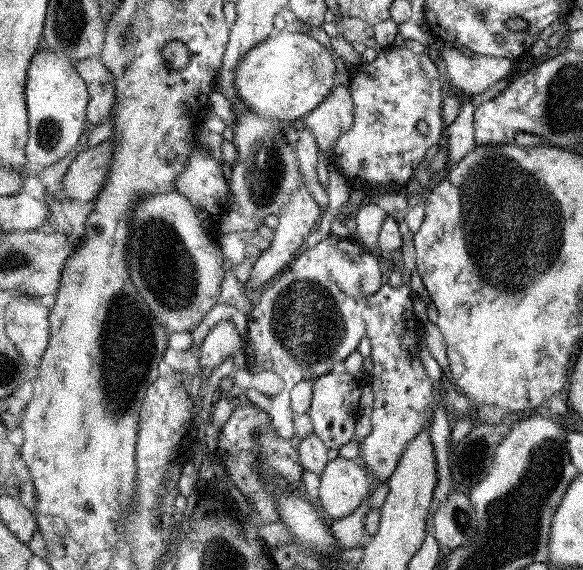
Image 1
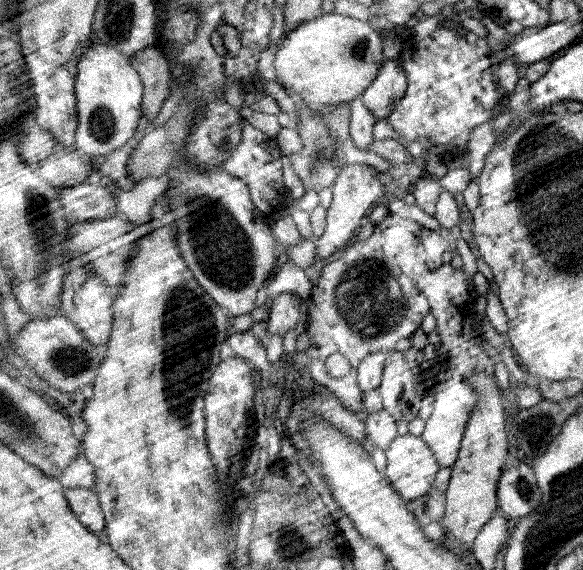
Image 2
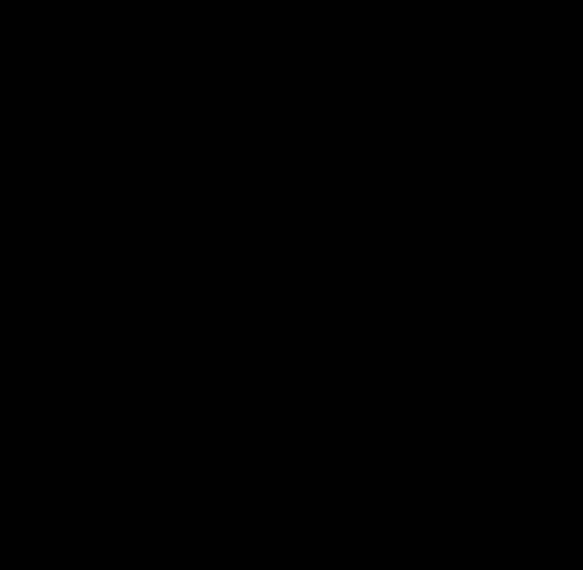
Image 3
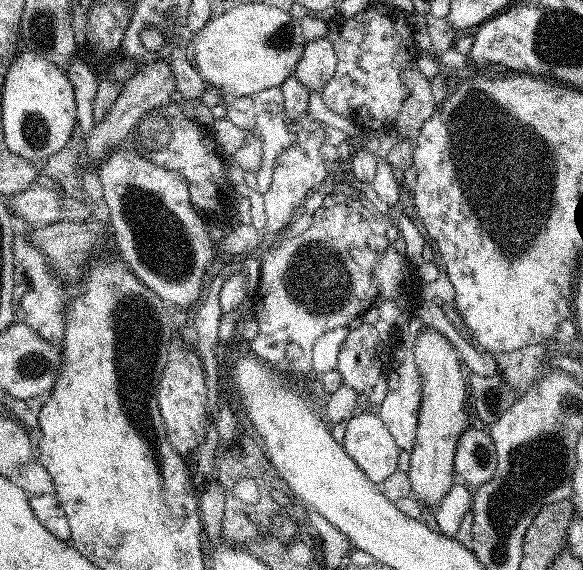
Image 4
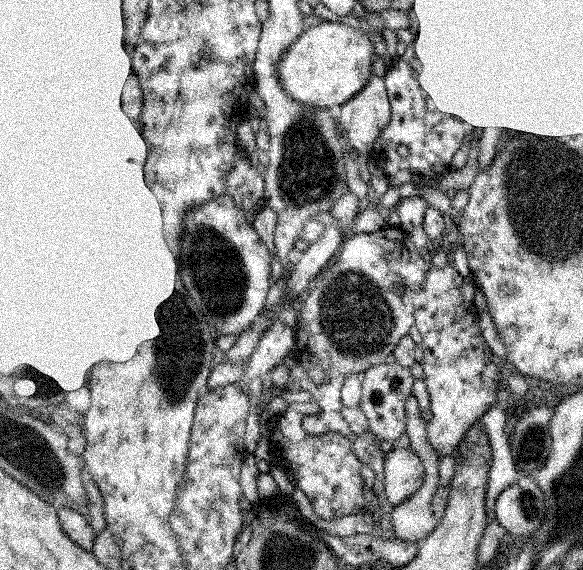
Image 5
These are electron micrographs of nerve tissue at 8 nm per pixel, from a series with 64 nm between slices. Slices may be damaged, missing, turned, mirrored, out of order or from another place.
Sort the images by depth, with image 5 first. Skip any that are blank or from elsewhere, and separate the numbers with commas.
5, 1, 2, 4

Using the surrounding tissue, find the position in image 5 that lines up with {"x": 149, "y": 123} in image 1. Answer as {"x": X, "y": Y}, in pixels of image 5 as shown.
{"x": 188, "y": 123}

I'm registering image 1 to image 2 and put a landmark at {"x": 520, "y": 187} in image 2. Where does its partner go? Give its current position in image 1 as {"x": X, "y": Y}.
{"x": 465, "y": 213}

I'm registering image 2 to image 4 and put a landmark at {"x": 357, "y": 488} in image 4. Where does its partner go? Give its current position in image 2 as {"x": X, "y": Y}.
{"x": 394, "y": 506}

